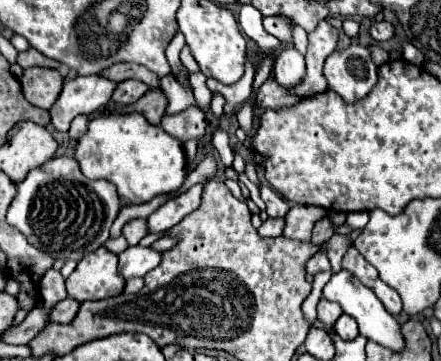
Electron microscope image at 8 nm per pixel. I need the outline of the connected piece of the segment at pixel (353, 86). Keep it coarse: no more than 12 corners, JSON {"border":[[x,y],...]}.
{"border":[[369,46],[329,54],[325,78],[345,102],[377,80]]}

